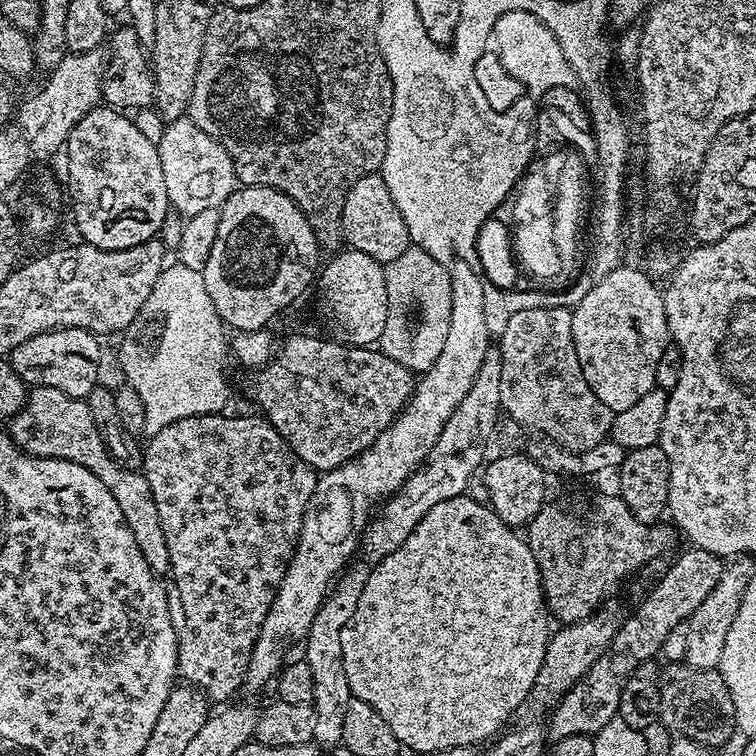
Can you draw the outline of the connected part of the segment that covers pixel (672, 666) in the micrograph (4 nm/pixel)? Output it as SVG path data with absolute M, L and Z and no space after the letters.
M668 662L660 669L660 718L659 723L665 724L673 733L673 737L689 740L690 742L698 742L702 746L713 750L719 750L732 735L737 735L738 729L736 727L736 711L734 710L734 698L730 698L730 690L726 686L724 677L720 675L719 671L715 668L691 668L687 662Z

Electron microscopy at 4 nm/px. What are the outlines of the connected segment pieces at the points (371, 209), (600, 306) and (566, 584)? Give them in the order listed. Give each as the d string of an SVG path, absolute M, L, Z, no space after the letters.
M379 174L358 178L358 182L350 186L342 206L342 226L348 248L368 254L383 266L406 254L410 247L406 222L398 206L394 206L394 198L390 198L390 190L386 190L386 182Z
M621 266L610 270L610 274L606 274L606 278L602 278L602 282L598 282L598 286L594 286L594 290L590 290L590 294L586 294L586 298L582 298L582 302L578 302L576 307L572 309L574 350L578 354L578 362L582 366L582 374L586 378L586 382L590 382L590 390L594 390L594 394L598 394L598 398L602 398L602 402L606 402L606 406L610 406L610 410L614 414L622 410L630 410L630 406L634 406L634 402L638 402L638 398L642 398L642 394L646 394L651 388L656 387L658 358L662 358L662 350L669 347L670 344L666 310L664 309L664 293L661 285L656 285L659 283L643 267L640 268Z
M619 495L596 496L589 504L571 504L564 500L561 504L548 502L532 521L526 525L526 539L534 558L544 587L544 603L553 617L560 619L561 625L573 624L587 616L595 616L601 611L603 600L608 600L620 588L623 580L631 578L635 572L643 570L647 564L664 556L676 544L678 532L667 523L647 524L634 518Z

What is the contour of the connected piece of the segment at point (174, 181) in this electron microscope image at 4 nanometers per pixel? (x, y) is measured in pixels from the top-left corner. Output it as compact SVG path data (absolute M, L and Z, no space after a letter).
M181 118L165 127L161 142L156 146L162 162L162 178L166 178L168 203L187 218L202 214L202 210L220 208L238 187L236 171L230 154L210 134L198 127L193 120Z

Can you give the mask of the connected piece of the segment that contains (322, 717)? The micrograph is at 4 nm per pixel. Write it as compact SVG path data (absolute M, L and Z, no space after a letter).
M350 572L331 589L324 605L318 610L303 645L303 659L308 661L310 674L314 674L314 698L311 703L316 709L314 740L321 746L336 746L341 743L342 726L346 723L346 706L350 706L354 698L350 682L346 679L346 666L342 662L342 634L358 610L358 598L362 598L368 572Z

